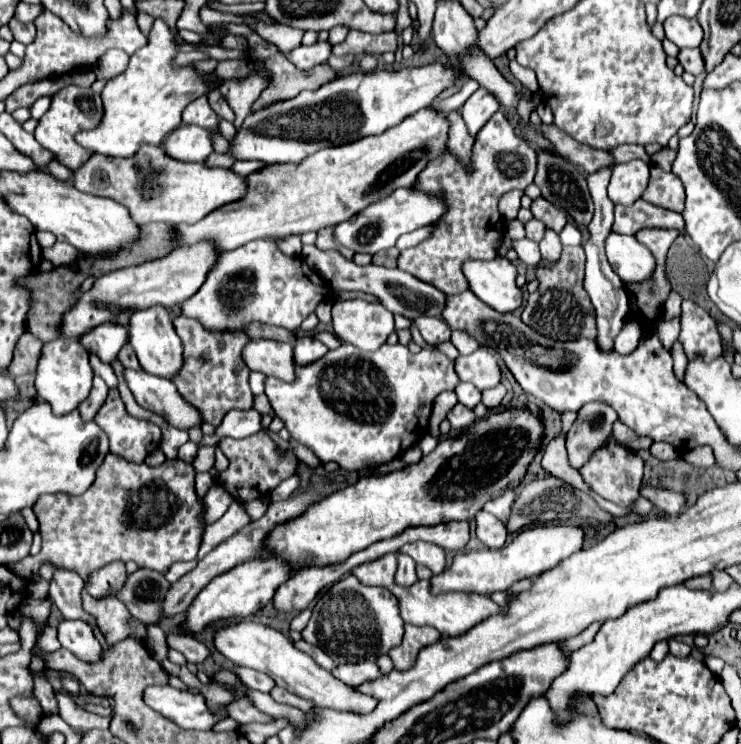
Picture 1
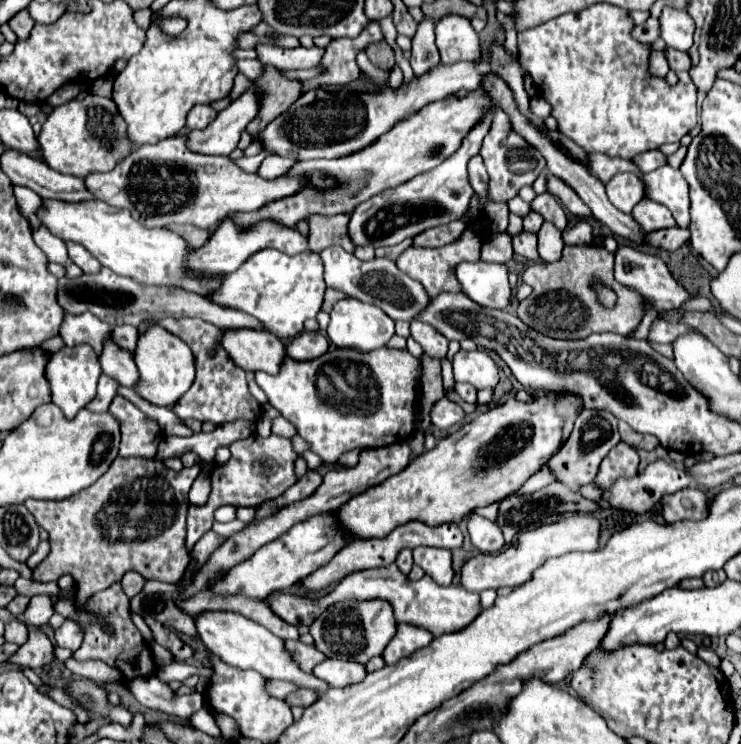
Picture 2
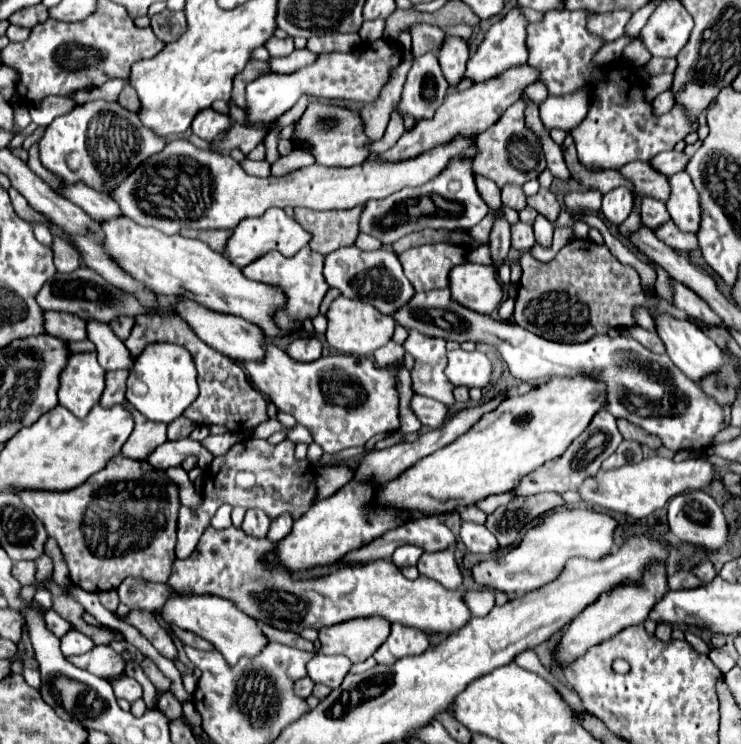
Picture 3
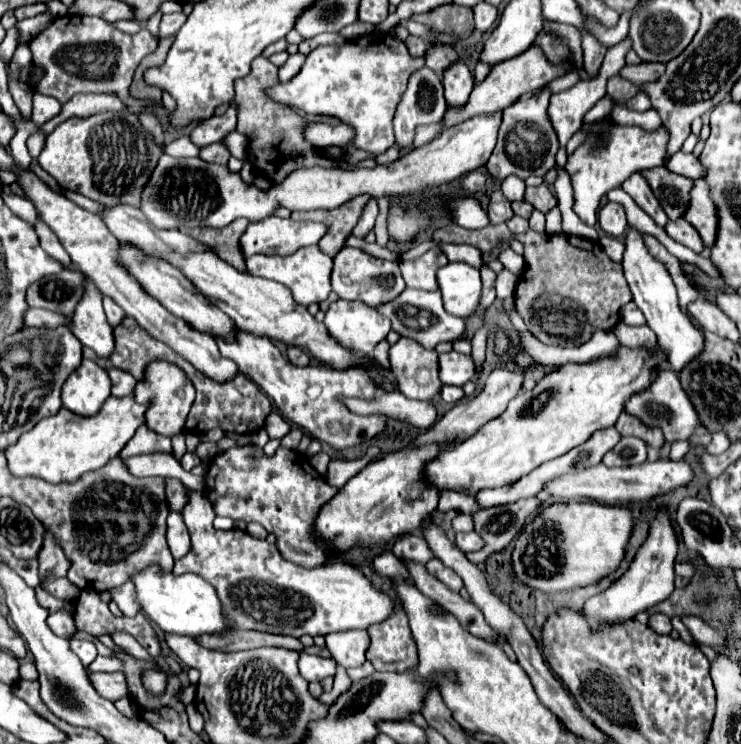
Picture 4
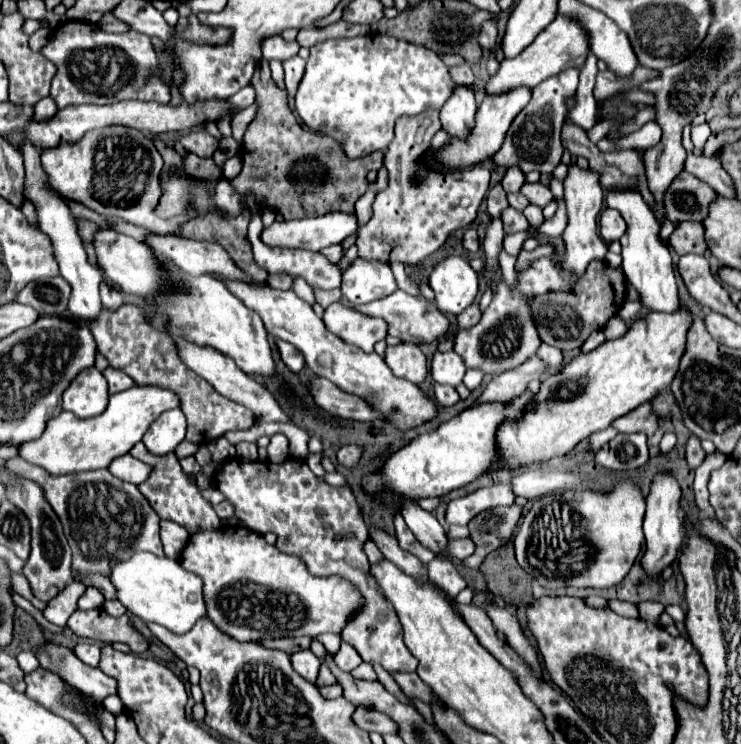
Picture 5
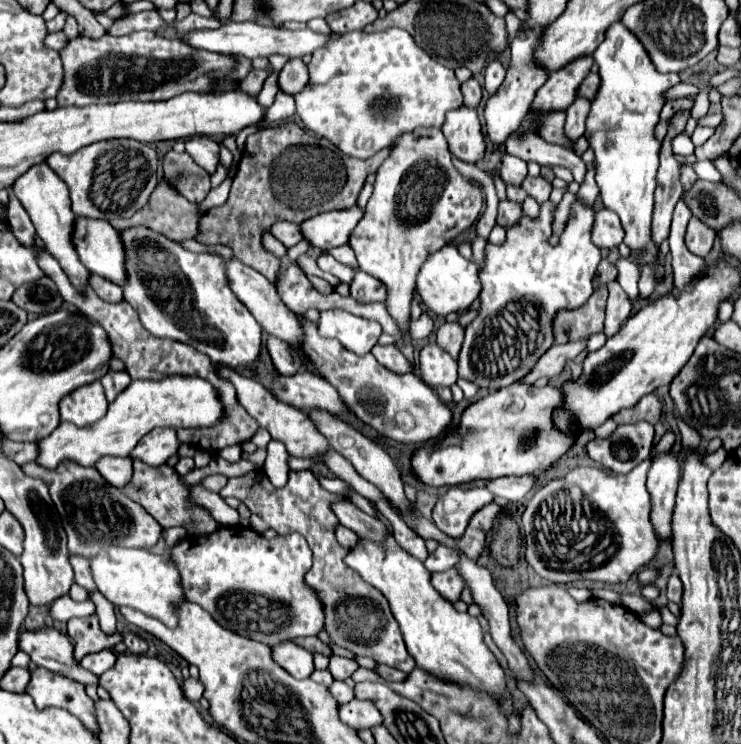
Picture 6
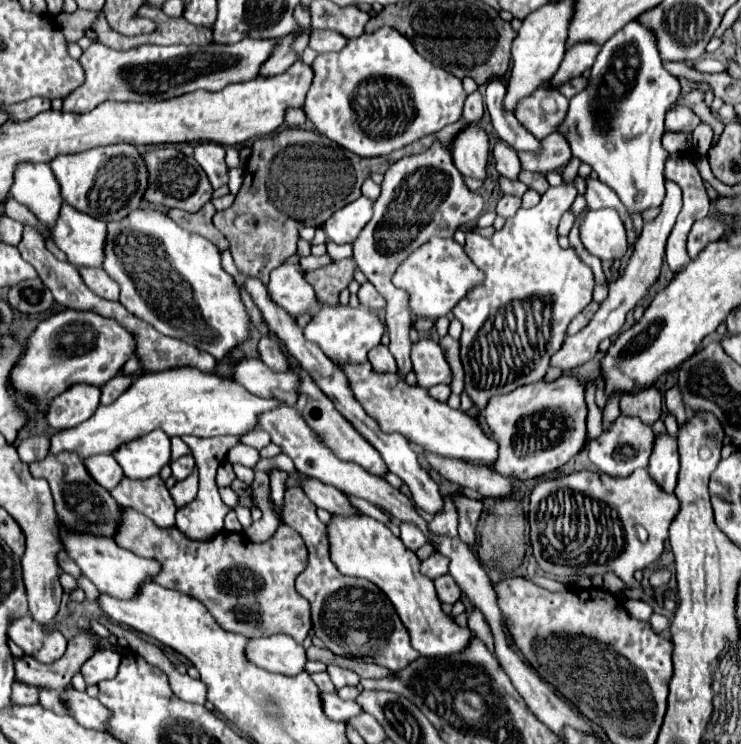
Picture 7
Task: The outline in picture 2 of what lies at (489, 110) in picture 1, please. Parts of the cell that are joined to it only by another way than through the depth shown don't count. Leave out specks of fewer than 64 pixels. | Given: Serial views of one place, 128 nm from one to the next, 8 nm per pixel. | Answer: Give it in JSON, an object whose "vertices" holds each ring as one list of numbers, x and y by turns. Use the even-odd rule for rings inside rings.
{"vertices":[[484,120,484,124,478,124,472,128,472,132,464,138,462,146,448,156,440,166,434,170,428,170,420,176,414,176,412,180,384,190,364,202,360,202,354,208,352,220,348,224,350,236,356,246,394,246,400,244,408,236,418,236,420,232,448,224,452,220,462,220,466,212,470,210,470,200,474,196,474,190,468,180,468,160,478,154,482,138,486,136,492,120]]}

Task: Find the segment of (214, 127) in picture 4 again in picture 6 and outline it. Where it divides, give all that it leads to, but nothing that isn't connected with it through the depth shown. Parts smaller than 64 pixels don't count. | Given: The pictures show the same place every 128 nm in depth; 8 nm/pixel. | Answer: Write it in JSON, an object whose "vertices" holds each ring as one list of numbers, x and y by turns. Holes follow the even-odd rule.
{"vertices":[[268,66,266,70,256,70,256,68,252,68,252,70,248,72,248,76,240,82,240,88,244,88,244,92,256,96,256,94,262,90,264,80,266,80,270,74,272,74,272,66],[198,136,186,139,186,152,200,164,208,174,214,174,218,168,218,154,220,146,207,136]]}

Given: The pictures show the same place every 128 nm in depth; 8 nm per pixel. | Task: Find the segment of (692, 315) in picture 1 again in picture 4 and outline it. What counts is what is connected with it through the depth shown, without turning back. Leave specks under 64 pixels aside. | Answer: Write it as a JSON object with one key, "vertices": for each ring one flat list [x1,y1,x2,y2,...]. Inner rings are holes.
{"vertices":[[628,302,622,310,620,310,620,320,628,326,642,326,644,324,644,314,640,312,640,308,634,302]]}

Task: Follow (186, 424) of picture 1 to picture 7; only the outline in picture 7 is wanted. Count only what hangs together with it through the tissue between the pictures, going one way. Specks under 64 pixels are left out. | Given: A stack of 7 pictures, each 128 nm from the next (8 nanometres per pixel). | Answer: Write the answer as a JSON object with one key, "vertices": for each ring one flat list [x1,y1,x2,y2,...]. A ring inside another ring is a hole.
{"vertices":[[18,164,10,194,18,202,26,204,46,228,54,224,56,214,60,212,62,196,48,164]]}

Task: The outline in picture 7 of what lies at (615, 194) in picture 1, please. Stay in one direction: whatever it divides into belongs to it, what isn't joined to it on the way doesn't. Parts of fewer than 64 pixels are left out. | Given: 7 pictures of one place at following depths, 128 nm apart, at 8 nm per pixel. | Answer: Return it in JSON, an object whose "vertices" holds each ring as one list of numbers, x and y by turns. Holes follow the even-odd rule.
{"vertices":[[588,210,580,224,580,240,584,248,598,256,600,260,620,260,626,254,626,236,624,224,620,224,620,216,616,210]]}

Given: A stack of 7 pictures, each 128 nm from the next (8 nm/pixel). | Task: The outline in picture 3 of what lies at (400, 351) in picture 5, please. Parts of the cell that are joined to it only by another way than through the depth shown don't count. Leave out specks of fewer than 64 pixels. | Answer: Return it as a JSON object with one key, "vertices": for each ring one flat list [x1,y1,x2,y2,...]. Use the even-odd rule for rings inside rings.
{"vertices":[[408,332,404,340,404,350,414,358,412,392,434,398,446,406,452,406,452,382,444,376,446,368,446,342,420,336,420,332]]}

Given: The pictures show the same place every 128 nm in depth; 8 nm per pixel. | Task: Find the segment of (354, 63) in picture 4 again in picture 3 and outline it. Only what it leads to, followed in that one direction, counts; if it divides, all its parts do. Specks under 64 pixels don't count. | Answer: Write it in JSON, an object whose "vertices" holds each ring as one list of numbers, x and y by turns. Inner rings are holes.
{"vertices":[[374,40,358,54,318,54,316,62,310,66,300,68,292,74,268,74,260,76,246,88,246,100,248,100,248,122,272,122,280,118,284,112,288,112,302,96,318,98,318,100,348,100,354,110,362,110,366,104,372,104,378,96,382,86,390,80,394,68,398,68,402,62,402,50,398,44,392,44,390,54,390,40]]}

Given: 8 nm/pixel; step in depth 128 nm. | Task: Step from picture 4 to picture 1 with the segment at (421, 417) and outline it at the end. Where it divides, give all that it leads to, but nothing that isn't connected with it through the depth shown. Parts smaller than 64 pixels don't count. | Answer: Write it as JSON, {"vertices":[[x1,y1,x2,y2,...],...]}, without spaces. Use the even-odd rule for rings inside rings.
{"vertices":[[458,402,458,404,446,414,446,420,450,422,450,426,452,426,454,430,462,430,462,428,472,426,472,424,476,422,476,416,474,416,474,412,472,412,470,408,466,408,464,404]]}

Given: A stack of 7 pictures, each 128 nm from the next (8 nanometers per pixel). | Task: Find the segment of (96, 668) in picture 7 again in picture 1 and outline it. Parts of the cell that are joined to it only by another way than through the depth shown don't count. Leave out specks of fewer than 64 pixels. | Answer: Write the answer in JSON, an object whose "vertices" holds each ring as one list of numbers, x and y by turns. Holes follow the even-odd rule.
{"vertices":[[62,620,58,626,58,640,62,648,74,652,86,662,94,662,100,658,102,646,94,638,92,628,82,620]]}

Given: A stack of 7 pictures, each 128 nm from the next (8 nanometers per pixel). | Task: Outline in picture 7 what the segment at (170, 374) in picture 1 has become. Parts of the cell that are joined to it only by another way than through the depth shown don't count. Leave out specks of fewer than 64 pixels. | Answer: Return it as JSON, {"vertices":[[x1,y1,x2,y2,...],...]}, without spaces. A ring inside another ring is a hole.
{"vertices":[[150,432,138,440,124,444,112,452,116,462,122,466,126,478,146,480,170,462,170,438,164,432]]}

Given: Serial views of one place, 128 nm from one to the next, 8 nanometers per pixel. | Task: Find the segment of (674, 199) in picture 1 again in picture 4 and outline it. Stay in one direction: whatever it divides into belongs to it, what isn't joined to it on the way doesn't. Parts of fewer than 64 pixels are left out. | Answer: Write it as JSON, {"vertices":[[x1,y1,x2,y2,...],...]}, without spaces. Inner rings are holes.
{"vertices":[[694,180,692,208,688,208,686,220,700,232,706,248,712,248,718,232,718,208,710,198,710,186,704,180]]}

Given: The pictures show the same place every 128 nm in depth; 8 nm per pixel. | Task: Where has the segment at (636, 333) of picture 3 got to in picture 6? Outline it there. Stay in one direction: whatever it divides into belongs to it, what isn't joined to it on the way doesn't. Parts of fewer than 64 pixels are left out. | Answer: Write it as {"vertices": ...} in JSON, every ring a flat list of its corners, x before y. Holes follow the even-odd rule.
{"vertices":[[610,282,608,284,608,308,606,308,606,324,604,324,604,334,610,338,614,336,620,326,626,322,626,318,630,316,632,310,632,300,628,298,628,294,620,288,618,282]]}

